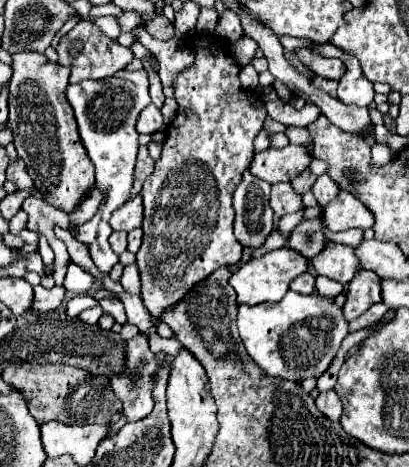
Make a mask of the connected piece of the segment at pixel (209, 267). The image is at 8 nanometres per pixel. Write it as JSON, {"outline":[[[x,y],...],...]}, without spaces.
{"outline":[[[190,33],[184,45],[194,51],[194,63],[180,71],[172,83],[174,99],[178,101],[178,113],[166,129],[166,139],[162,145],[160,159],[154,171],[142,185],[144,201],[144,223],[142,223],[142,245],[136,253],[136,265],[140,271],[140,297],[148,313],[152,315],[154,327],[162,321],[160,311],[164,307],[174,307],[184,299],[184,295],[218,267],[232,267],[242,259],[242,245],[232,233],[234,209],[232,195],[240,185],[242,173],[250,167],[254,157],[254,137],[264,125],[266,107],[258,93],[246,91],[240,85],[238,73],[240,65],[232,57],[230,45],[220,43],[214,35]]]}

